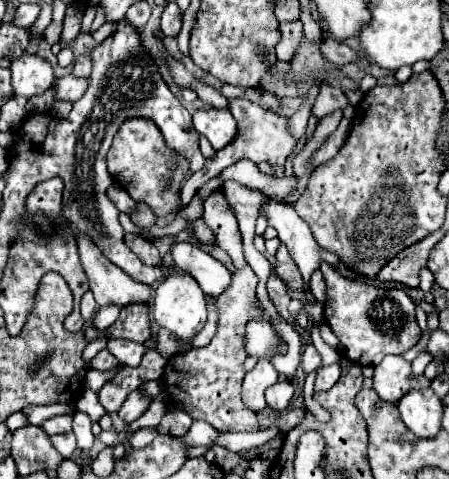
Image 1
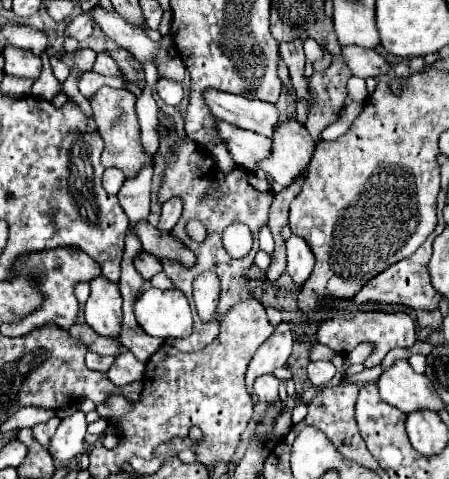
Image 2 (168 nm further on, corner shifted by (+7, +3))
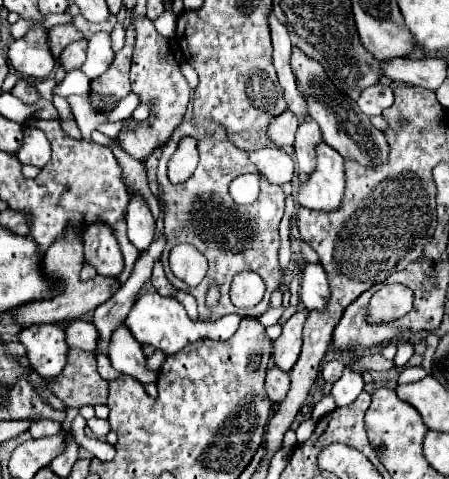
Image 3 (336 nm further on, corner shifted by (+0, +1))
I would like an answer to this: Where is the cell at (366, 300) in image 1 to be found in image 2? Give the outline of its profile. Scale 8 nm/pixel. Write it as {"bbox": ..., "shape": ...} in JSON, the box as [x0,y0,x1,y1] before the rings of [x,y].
{"bbox":[318,312,416,368],"shape":[[[328,312],[330,320],[322,322],[320,332],[318,332],[318,342],[336,350],[338,354],[348,354],[352,352],[360,342],[372,342],[376,346],[374,354],[368,358],[368,368],[378,366],[384,356],[392,350],[392,348],[412,348],[416,342],[416,326],[412,322],[412,318],[404,312]]]}

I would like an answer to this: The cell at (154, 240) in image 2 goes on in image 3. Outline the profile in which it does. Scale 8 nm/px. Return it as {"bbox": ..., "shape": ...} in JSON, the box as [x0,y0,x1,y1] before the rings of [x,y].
{"bbox":[127,194,155,250],"shape":[[[131,194],[127,208],[127,234],[137,250],[147,250],[147,232],[155,230],[155,218],[151,216],[143,198]]]}

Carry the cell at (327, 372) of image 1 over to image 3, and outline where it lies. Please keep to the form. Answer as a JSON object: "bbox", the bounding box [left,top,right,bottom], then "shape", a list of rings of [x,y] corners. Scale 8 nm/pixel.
{"bbox":[321,360,345,384],"shape":[[[329,360],[329,362],[323,364],[323,368],[321,368],[321,376],[325,378],[325,382],[333,384],[333,382],[337,382],[337,380],[341,378],[343,370],[345,370],[345,366],[343,366],[341,360]]]}

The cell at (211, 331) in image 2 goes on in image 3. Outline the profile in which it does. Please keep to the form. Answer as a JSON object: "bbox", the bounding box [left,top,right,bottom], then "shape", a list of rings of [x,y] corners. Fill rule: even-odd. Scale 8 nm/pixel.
{"bbox":[157,122,285,322],"shape":[[[181,122],[175,128],[175,134],[171,134],[171,142],[167,142],[167,146],[163,148],[163,156],[159,160],[159,168],[157,168],[159,200],[161,200],[161,208],[163,208],[163,222],[165,222],[165,234],[167,234],[167,246],[161,254],[161,264],[165,266],[167,280],[175,288],[189,290],[195,296],[195,300],[199,304],[199,320],[203,320],[203,322],[237,312],[237,308],[229,300],[229,286],[231,286],[233,276],[239,274],[241,270],[257,272],[267,286],[265,298],[255,308],[247,310],[247,316],[261,316],[263,312],[267,312],[271,308],[269,296],[281,284],[283,272],[277,262],[277,252],[279,252],[279,244],[281,244],[279,222],[285,212],[285,194],[283,194],[281,186],[269,184],[259,174],[259,178],[261,178],[259,198],[253,204],[239,206],[229,196],[229,184],[241,174],[259,174],[259,170],[255,170],[255,166],[249,162],[247,152],[235,148],[227,140],[225,128],[217,122],[203,122],[199,126],[193,126],[191,122]],[[183,136],[191,136],[197,140],[199,166],[195,168],[193,176],[189,180],[185,180],[183,184],[171,184],[167,178],[167,162],[173,156],[175,148]],[[179,242],[193,244],[201,254],[205,254],[205,258],[209,262],[209,270],[207,270],[203,282],[195,288],[187,288],[185,282],[177,280],[175,274],[169,270],[169,262],[167,262],[169,252]],[[211,282],[217,282],[221,288],[221,302],[214,311],[205,308],[205,290],[209,288]]]}

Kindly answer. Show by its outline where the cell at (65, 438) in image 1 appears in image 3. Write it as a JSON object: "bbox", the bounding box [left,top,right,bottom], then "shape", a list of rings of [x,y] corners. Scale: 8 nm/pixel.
{"bbox":[31,420,61,438],"shape":[[[37,420],[33,426],[31,426],[31,436],[33,438],[45,438],[45,436],[55,436],[61,432],[61,422],[55,422],[55,420]]]}

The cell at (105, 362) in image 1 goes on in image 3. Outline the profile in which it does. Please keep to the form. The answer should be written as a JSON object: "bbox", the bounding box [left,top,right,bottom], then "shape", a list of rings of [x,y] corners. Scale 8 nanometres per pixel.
{"bbox":[97,352,121,380],"shape":[[[103,352],[97,354],[97,370],[99,370],[99,374],[101,374],[105,380],[115,380],[115,378],[121,376],[121,374],[111,366],[107,354],[103,354]]]}

